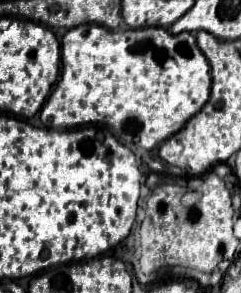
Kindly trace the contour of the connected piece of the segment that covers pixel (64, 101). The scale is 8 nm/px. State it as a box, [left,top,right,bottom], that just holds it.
[40,24,212,150]

